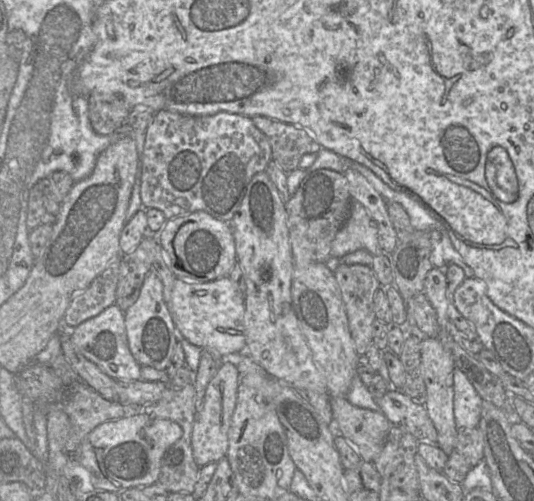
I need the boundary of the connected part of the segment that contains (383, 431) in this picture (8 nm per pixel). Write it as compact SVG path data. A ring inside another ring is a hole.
M346 396L331 398L339 436L355 447L363 462L373 462L381 452L392 423L382 412L352 405Z

